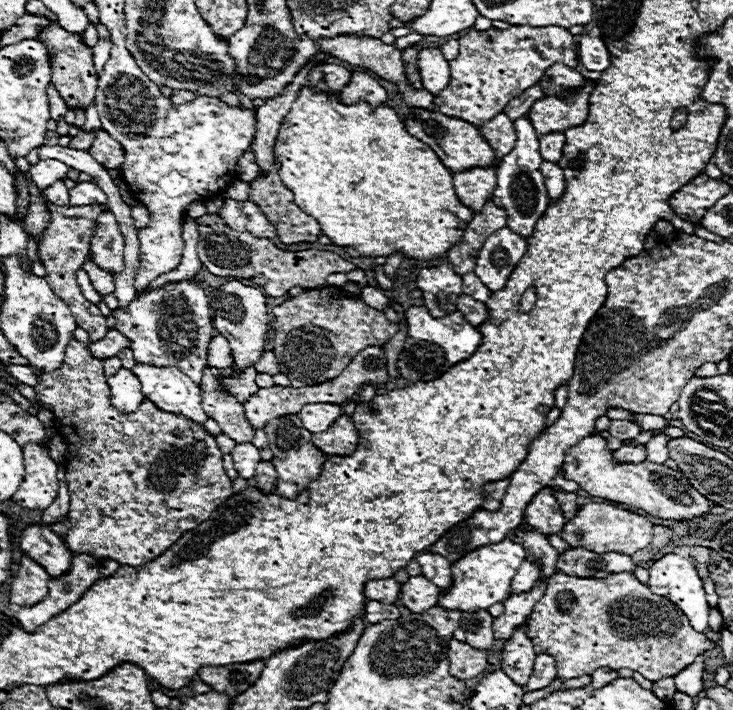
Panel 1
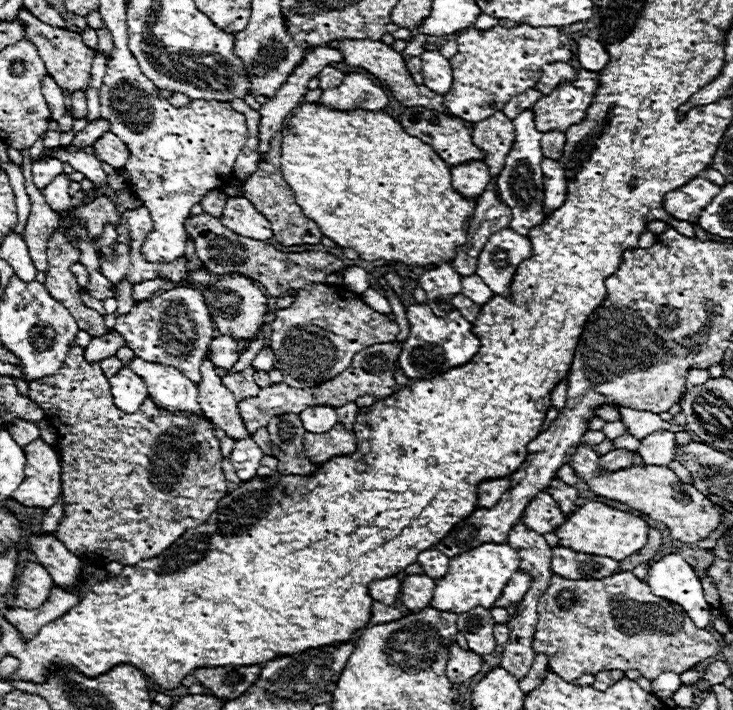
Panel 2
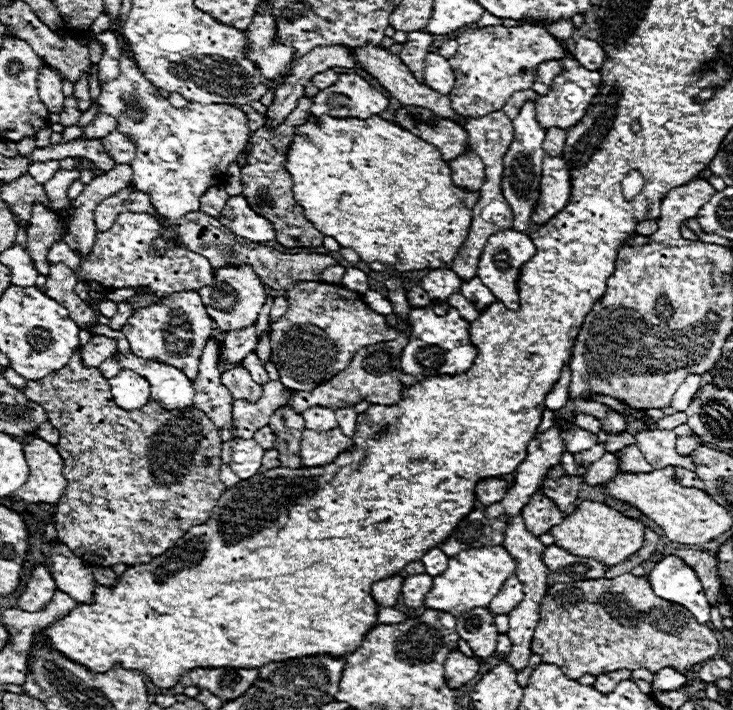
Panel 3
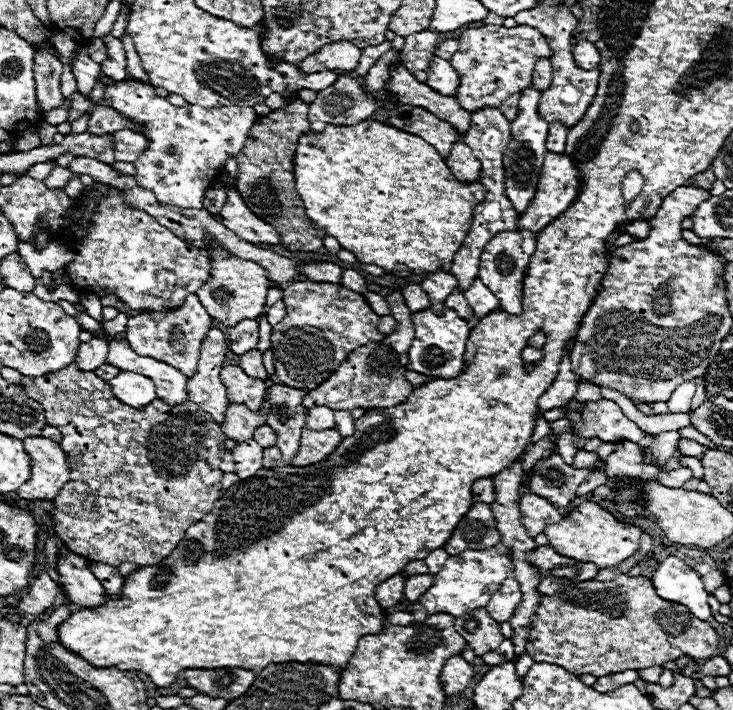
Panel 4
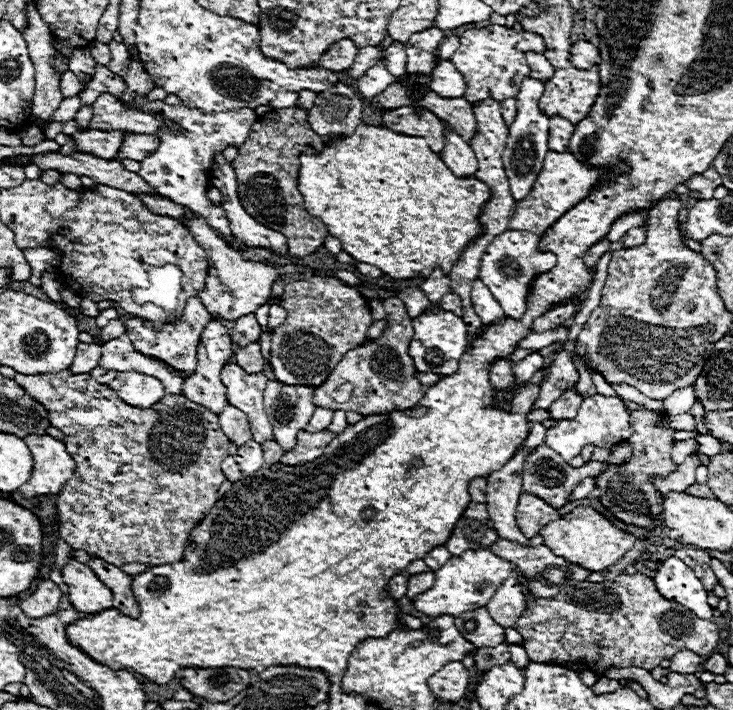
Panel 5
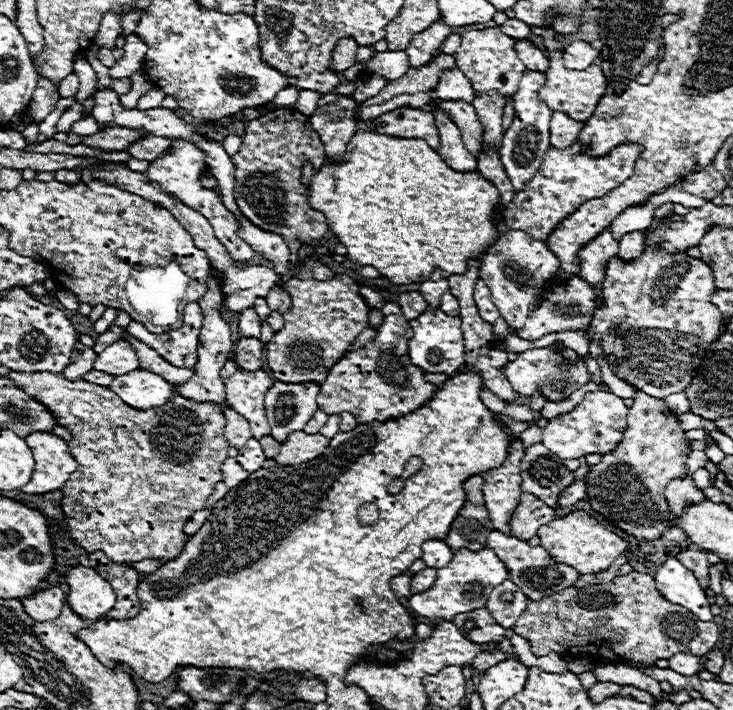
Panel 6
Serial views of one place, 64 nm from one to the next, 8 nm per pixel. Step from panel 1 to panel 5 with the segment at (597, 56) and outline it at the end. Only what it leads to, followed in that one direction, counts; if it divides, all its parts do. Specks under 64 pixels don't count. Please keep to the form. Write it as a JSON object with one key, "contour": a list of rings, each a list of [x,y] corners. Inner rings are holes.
{"contour":[[[578,40],[576,44],[572,44],[570,48],[570,62],[580,68],[580,70],[588,70],[592,66],[598,64],[598,48],[586,40]]]}

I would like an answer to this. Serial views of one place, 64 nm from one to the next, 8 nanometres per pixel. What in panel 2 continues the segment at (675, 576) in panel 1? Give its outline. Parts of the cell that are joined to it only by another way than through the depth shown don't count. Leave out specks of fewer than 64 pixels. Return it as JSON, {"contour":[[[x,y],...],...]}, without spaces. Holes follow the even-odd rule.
{"contour":[[[668,554],[654,562],[646,578],[656,596],[680,604],[698,628],[710,624],[710,604],[704,600],[704,590],[694,568],[678,554]]]}

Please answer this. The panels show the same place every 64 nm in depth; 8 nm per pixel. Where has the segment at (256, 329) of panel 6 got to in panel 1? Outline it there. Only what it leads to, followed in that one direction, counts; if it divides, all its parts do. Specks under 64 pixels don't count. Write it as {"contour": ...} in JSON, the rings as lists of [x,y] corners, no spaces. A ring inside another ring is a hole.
{"contour":[[[214,336],[214,340],[210,340],[208,364],[210,364],[212,368],[228,368],[228,366],[232,364],[230,346],[228,346],[228,340],[226,340],[226,338]]]}

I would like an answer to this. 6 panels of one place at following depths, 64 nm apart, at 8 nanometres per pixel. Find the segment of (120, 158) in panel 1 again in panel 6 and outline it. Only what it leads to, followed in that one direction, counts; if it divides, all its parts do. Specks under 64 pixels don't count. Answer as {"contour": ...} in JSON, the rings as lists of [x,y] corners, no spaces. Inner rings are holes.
{"contour":[[[146,136],[138,142],[134,142],[126,152],[132,156],[132,158],[138,158],[138,160],[154,160],[158,158],[162,152],[166,152],[166,148],[170,146],[170,140],[168,138],[160,138],[160,136]]]}

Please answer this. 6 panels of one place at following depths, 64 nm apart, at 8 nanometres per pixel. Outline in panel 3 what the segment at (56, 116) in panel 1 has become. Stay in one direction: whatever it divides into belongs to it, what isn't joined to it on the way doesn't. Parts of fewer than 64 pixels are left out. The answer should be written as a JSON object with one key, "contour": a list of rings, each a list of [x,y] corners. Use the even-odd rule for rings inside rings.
{"contour":[[[44,66],[42,76],[38,76],[38,92],[42,96],[42,102],[46,104],[48,112],[62,114],[64,110],[64,94],[62,94],[62,82],[54,68]]]}

